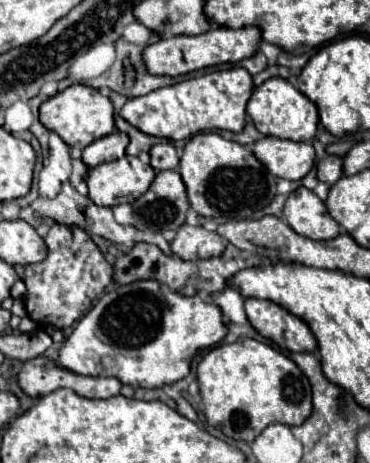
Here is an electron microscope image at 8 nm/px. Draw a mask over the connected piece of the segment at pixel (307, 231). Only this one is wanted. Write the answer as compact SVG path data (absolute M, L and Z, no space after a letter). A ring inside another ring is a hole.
M304 186L290 194L284 206L284 220L294 232L312 240L332 240L340 234L340 226L330 220L324 202Z

